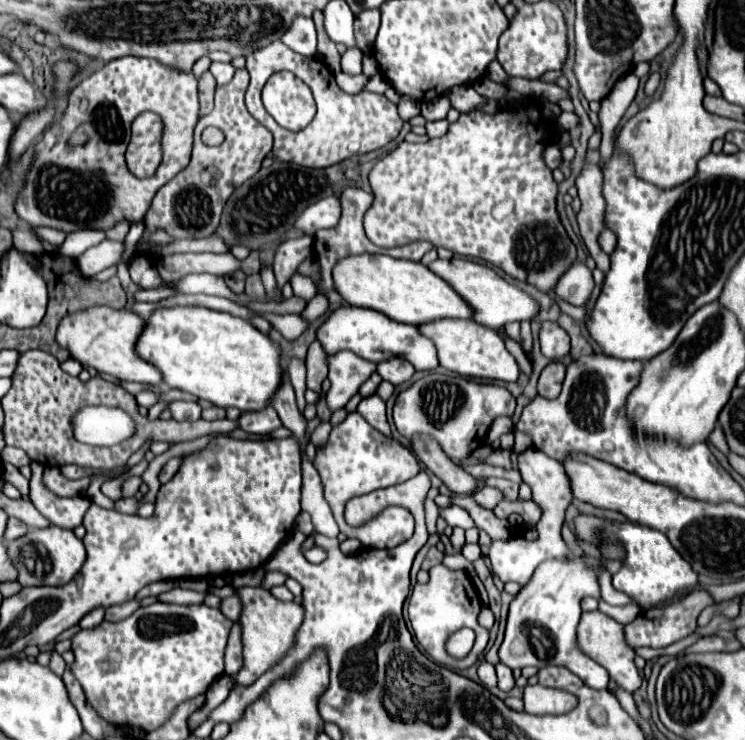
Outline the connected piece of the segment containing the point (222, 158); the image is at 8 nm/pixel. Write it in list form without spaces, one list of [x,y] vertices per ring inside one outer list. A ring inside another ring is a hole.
[[[238,69],[230,83],[216,87],[216,107],[210,115],[200,119],[194,131],[194,151],[190,165],[154,195],[152,207],[144,217],[148,229],[168,229],[168,233],[172,233],[172,237],[176,239],[208,237],[216,231],[222,209],[234,189],[254,177],[254,173],[258,173],[262,159],[272,151],[272,133],[264,125],[260,125],[244,105],[244,91],[248,87],[248,81],[248,71]],[[208,125],[224,131],[226,139],[222,145],[208,147],[206,143],[202,143],[200,133]]]

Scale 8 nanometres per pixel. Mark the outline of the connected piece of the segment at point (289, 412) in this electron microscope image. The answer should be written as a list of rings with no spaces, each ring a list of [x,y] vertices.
[[[284,375],[284,385],[280,387],[280,393],[272,399],[272,407],[276,409],[282,425],[292,431],[292,435],[302,441],[306,439],[306,429],[308,429],[308,421],[304,419],[304,415],[300,413],[296,399],[294,399],[294,389],[288,381],[288,377]]]

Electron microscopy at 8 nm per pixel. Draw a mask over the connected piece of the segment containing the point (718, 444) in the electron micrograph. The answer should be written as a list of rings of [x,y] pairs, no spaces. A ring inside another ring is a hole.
[[[716,425],[716,427],[714,427],[714,431],[710,433],[708,441],[710,441],[716,449],[720,449],[724,455],[728,453],[728,445],[726,445],[726,441],[724,441],[724,433],[722,433],[722,429],[720,429],[718,425]]]

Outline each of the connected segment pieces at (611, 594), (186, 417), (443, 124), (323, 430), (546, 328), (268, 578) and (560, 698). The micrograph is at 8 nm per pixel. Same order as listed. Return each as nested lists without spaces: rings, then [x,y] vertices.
[[[600,571],[600,575],[598,575],[600,579],[600,591],[602,591],[602,599],[608,603],[608,605],[630,605],[630,603],[634,603],[634,599],[632,597],[628,597],[628,595],[624,595],[622,591],[616,591],[614,587],[612,587],[612,583],[610,583],[610,571]]]
[[[174,401],[168,409],[176,421],[196,421],[202,413],[202,407],[196,401]]]
[[[446,119],[426,123],[426,131],[428,131],[428,137],[430,137],[430,139],[432,139],[432,137],[442,137],[442,135],[446,135],[448,127],[450,127],[450,123],[448,123]]]
[[[320,425],[320,427],[312,433],[310,441],[316,445],[316,449],[322,449],[322,447],[324,447],[324,441],[326,441],[326,437],[328,437],[328,431],[330,431],[330,425]]]
[[[544,321],[540,327],[540,345],[542,345],[542,353],[548,359],[556,361],[570,351],[570,337],[558,323]]]
[[[268,571],[266,575],[264,575],[264,579],[262,579],[262,589],[272,589],[274,585],[282,585],[286,581],[286,577],[282,575],[282,573],[276,573],[276,571]]]
[[[526,685],[524,689],[524,711],[530,715],[558,715],[574,707],[576,697],[566,691],[548,689],[542,685]]]

